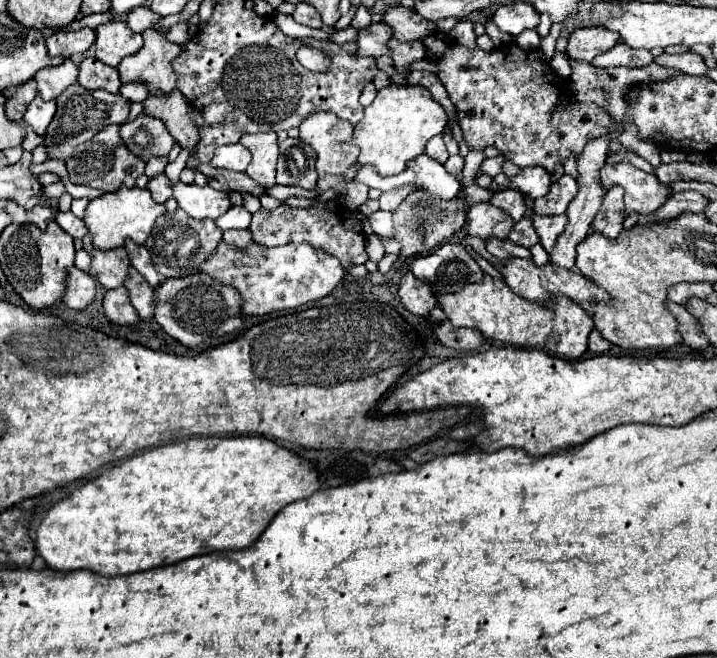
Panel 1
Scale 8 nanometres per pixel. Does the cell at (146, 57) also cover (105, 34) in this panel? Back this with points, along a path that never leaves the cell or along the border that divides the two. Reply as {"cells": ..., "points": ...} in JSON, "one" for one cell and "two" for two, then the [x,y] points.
{"cells":"two","points":[[117,67],[124,57],[134,55],[134,53],[138,53],[142,49],[142,34]]}

